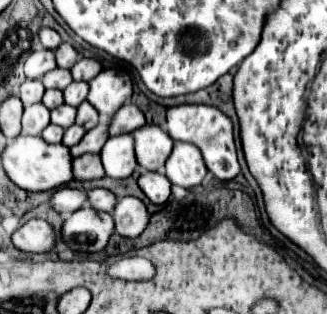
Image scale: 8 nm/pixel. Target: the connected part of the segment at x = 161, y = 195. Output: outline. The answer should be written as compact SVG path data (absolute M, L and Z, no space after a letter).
M141 173L137 183L141 191L147 195L147 199L155 205L163 205L171 195L171 183L161 173Z

